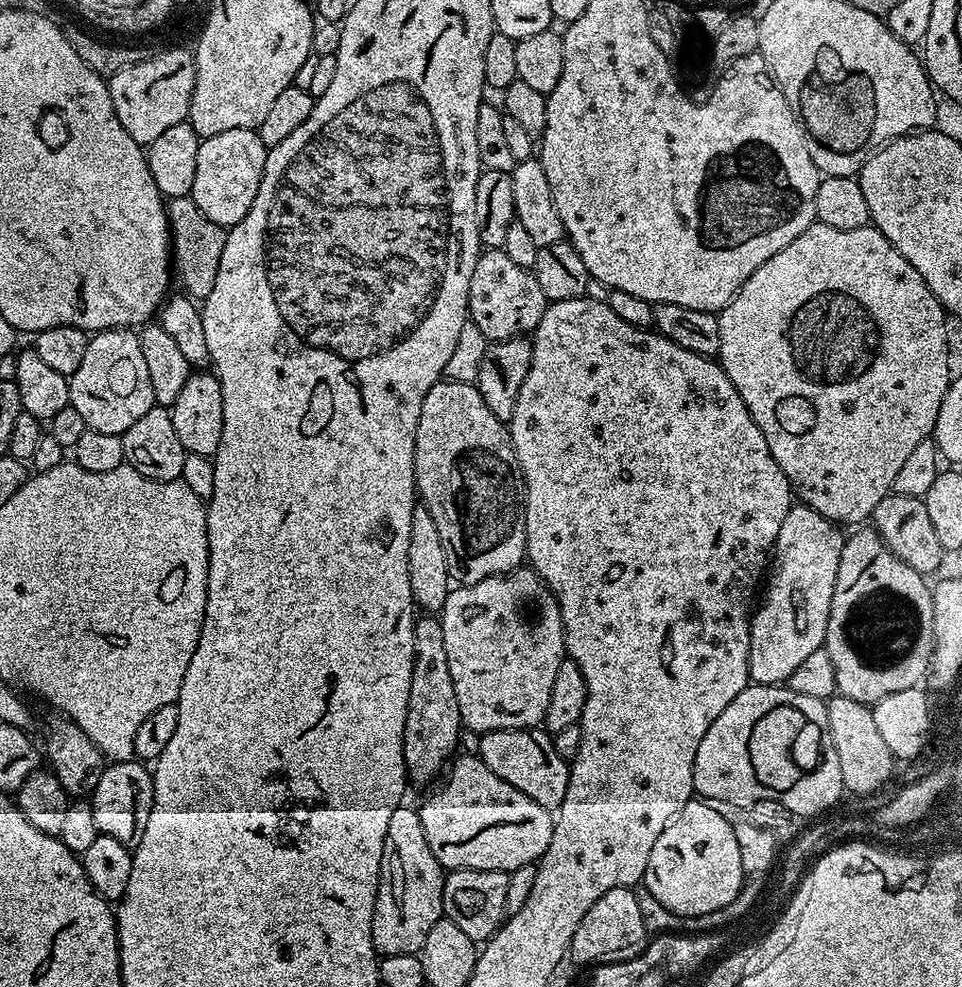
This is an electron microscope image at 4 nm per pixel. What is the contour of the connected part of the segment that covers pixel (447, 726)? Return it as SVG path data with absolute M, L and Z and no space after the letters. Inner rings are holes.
M417 615L412 629L416 657L412 663L410 698L404 727L404 766L411 783L413 780L416 784L428 784L432 779L435 781L453 759L460 743L462 725L458 714L458 694L454 694L454 678L450 678L450 662L446 662L446 646L439 615Z

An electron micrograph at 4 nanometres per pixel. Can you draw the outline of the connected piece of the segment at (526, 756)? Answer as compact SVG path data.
M539 727L483 733L478 755L490 770L494 770L494 774L498 774L498 778L502 778L502 782L510 782L514 790L522 790L522 794L526 794L526 798L534 798L538 806L556 810L566 798L569 761L558 756L553 737Z

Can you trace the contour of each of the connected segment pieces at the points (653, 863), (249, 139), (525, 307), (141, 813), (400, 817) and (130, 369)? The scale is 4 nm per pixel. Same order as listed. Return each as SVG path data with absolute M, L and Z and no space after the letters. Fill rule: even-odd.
M693 798L688 801L688 805L683 808L677 816L666 826L666 830L662 830L662 834L658 834L658 842L654 842L654 850L650 850L650 858L646 862L646 870L642 881L643 887L648 887L648 892L665 908L668 912L673 912L676 916L687 916L693 918L702 914L710 914L717 908L725 908L730 906L730 902L734 902L734 898L738 898L740 888L744 885L744 871L742 870L742 854L738 854L738 842L734 838L734 830L730 826L730 822L726 822L726 818L713 808L706 806L703 798Z
M251 128L225 130L223 134L205 136L198 146L198 166L194 169L191 198L210 218L210 222L231 226L244 220L258 198L258 186L266 166L268 149L264 147L259 131Z
M501 249L481 251L474 274L470 274L468 320L471 327L473 324L485 336L485 341L508 340L512 336L535 332L549 303L546 294L542 294L542 286L538 286L535 272L506 258Z
M133 758L109 763L90 795L94 826L98 826L101 836L134 846L142 838L142 830L146 830L146 818L150 818L153 802L152 774L141 761Z
M401 806L390 814L382 846L380 881L372 919L372 944L381 957L417 954L426 942L426 934L444 916L442 890L446 872L434 858L422 830L422 818L415 807Z
M111 328L105 332L97 332L86 346L86 354L78 365L78 370L68 377L68 402L71 408L82 414L85 428L93 428L102 434L123 436L146 410L154 406L154 390L150 386L150 373L146 371L146 361L142 359L140 337L135 331L127 328Z

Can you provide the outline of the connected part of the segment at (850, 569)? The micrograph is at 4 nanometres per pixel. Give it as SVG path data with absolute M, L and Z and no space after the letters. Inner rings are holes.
M864 526L853 532L856 533L849 535L842 546L824 647L828 649L830 662L834 662L837 693L871 706L890 694L910 690L927 677L934 634L932 588L924 581L927 580L925 573L914 570L914 566L906 566L871 527Z

